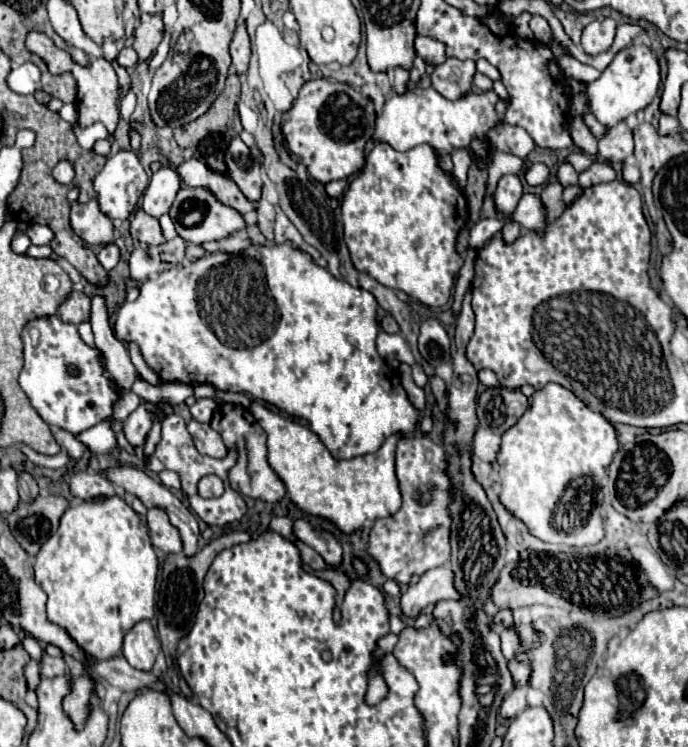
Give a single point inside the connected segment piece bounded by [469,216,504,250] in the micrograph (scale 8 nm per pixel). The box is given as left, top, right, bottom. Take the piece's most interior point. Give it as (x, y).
(484, 229)

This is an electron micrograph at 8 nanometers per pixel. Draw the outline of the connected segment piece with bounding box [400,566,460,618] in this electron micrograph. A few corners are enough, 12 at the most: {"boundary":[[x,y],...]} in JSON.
{"boundary":[[448,566],[428,570],[400,598],[416,618],[438,600],[456,600]]}

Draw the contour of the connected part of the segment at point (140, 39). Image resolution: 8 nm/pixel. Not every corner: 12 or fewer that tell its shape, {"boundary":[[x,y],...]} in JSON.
{"boundary":[[162,16],[140,22],[134,50],[148,60],[162,40]]}

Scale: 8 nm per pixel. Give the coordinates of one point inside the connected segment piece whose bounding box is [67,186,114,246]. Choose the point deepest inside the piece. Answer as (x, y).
(87, 221)

